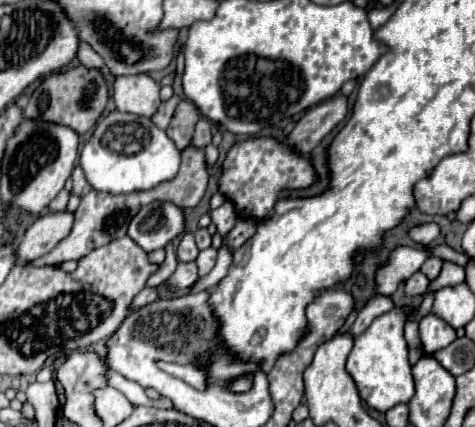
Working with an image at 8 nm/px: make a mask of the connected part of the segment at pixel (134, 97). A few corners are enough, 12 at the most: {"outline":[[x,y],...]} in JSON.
{"outline":[[148,74],[118,76],[116,110],[152,118],[160,86]]}

